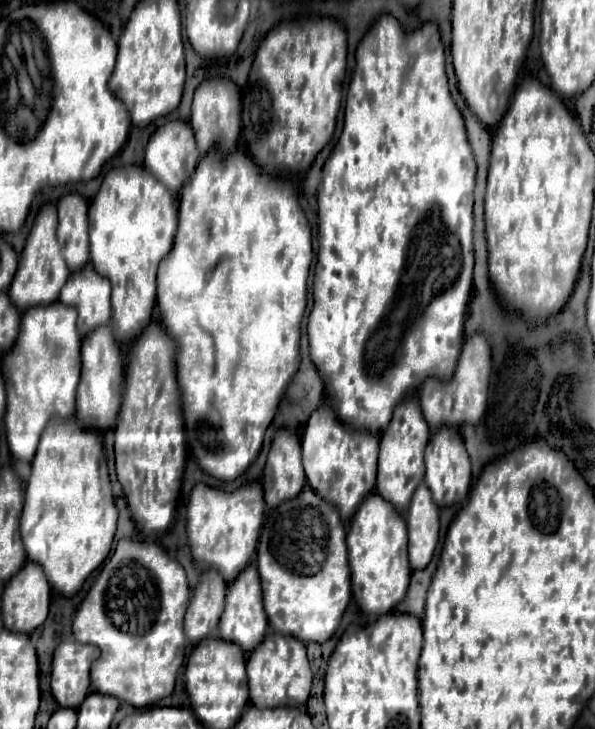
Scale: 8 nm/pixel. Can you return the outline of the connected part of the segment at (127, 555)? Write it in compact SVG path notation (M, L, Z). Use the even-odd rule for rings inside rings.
M121 539L111 561L113 567L101 569L89 595L83 599L73 621L73 635L79 643L97 645L101 649L101 657L91 669L91 689L141 709L173 693L177 671L185 659L183 613L189 603L189 585L185 569L155 543Z

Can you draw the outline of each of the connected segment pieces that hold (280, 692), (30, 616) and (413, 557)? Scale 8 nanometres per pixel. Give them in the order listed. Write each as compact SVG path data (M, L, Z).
M267 635L259 649L249 655L247 677L251 691L251 705L257 709L267 707L303 707L311 691L311 669L307 651L301 641L287 635Z
M31 561L25 563L25 567L5 585L3 597L1 597L1 617L5 629L15 629L13 633L27 633L31 635L37 627L41 627L49 613L49 601L51 601L51 587L47 585L47 579L43 575L43 569Z
M425 483L419 485L405 515L409 529L409 563L411 569L425 569L439 541L439 509L431 501L431 491Z

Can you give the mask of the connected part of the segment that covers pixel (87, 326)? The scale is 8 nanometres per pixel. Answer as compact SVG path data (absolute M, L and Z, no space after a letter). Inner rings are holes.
M91 263L69 277L59 301L77 309L81 337L111 321L111 283Z

